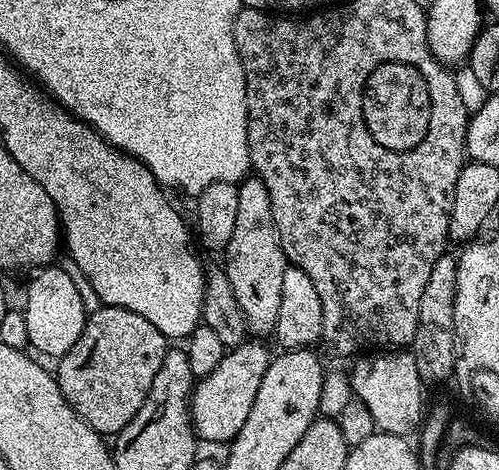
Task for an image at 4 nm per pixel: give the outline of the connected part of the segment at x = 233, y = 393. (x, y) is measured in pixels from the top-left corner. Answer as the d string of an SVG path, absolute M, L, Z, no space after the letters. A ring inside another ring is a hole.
M249 339L241 346L228 350L215 371L200 378L194 386L190 398L190 420L202 442L228 443L247 421L259 384L273 358L272 351L265 344L259 339Z

